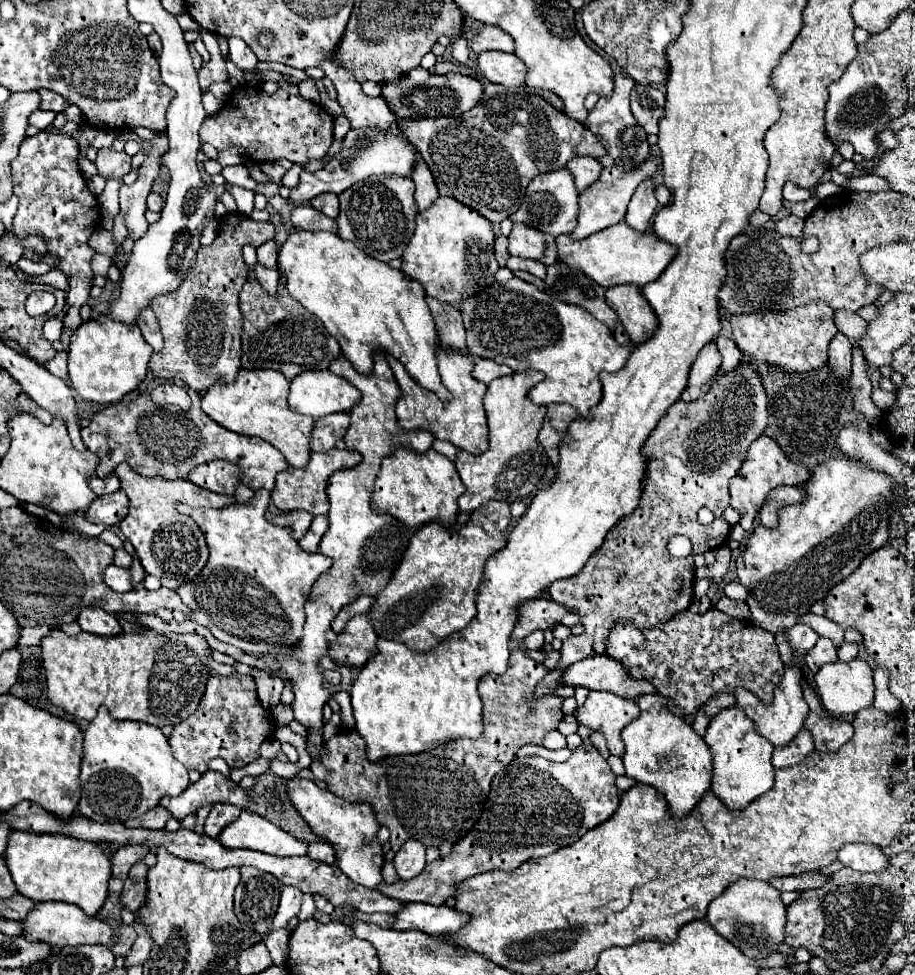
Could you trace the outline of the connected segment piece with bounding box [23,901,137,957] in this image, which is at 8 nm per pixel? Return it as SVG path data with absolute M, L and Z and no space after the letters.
M45 901L37 903L33 911L25 917L23 921L25 937L31 941L45 941L55 947L67 947L67 945L105 945L113 951L113 955L125 957L131 945L137 939L137 931L133 925L119 923L119 925L109 925L107 919L91 917L87 915L81 907L69 905L69 903L59 903L59 901Z

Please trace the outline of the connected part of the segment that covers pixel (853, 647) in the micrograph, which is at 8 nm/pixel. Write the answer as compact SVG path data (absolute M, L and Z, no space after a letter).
M843 641L843 645L839 647L839 661L849 661L849 659L857 657L857 649L859 649L859 645L857 645L857 643Z

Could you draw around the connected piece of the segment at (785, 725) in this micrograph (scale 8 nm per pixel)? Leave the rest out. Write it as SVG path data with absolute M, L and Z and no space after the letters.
M795 651L795 657L793 657L793 663L785 667L785 673L783 673L783 679L781 683L777 685L775 689L775 697L771 701L771 705L765 705L755 693L743 689L743 687L737 687L735 689L735 697L737 697L737 705L745 709L745 713L755 721L757 725L757 731L767 737L775 747L781 747L781 745L787 745L795 735L797 731L803 727L807 715L809 715L809 707L803 699L803 693L801 693L801 669L799 665L795 663L797 657L803 657L803 653Z

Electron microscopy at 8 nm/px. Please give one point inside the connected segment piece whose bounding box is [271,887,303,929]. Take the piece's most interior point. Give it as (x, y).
(290, 898)

